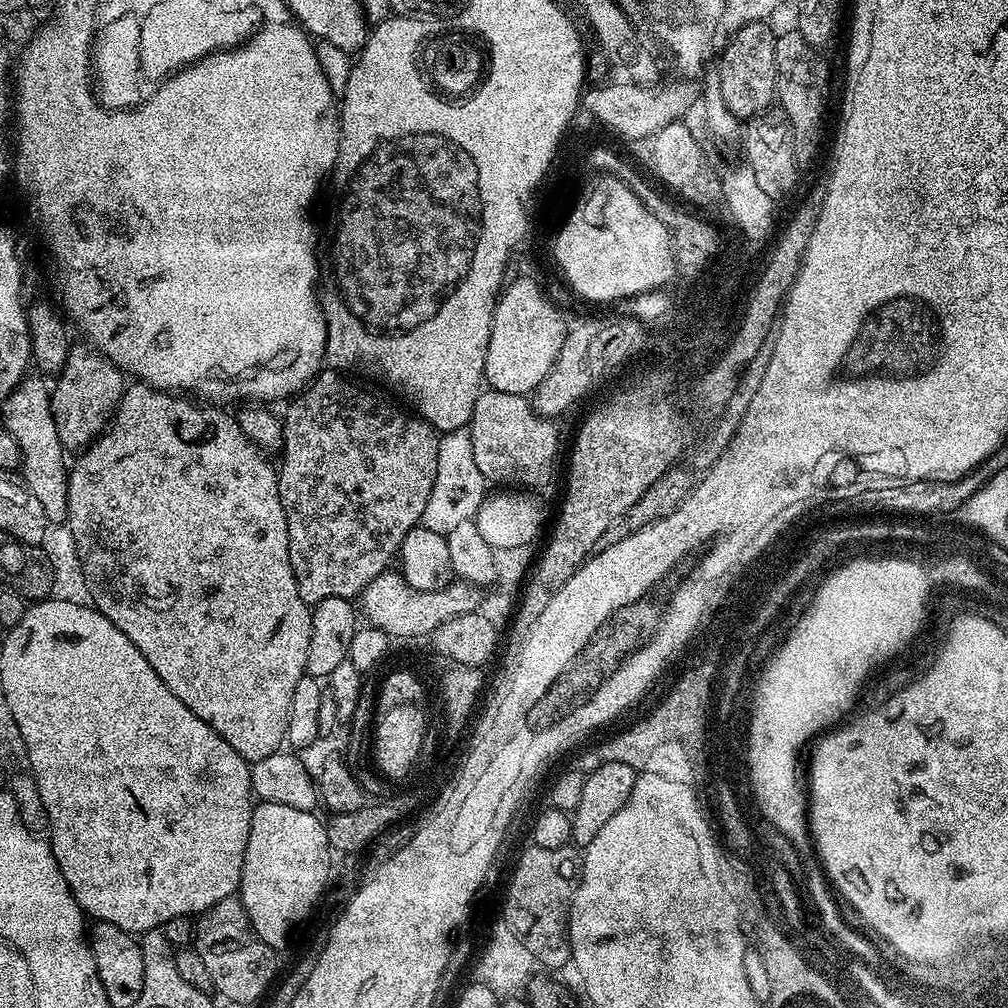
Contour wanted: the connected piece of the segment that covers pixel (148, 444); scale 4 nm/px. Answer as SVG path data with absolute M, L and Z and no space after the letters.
M132 382L125 387L124 397L121 398L119 406L116 407L116 412L112 415L108 427L75 457L75 460L77 459L76 465L73 463L68 473L69 510L66 527L71 536L71 543L75 547L77 558L80 559L80 571L87 595L90 597L91 607L106 618L110 618L110 622L114 622L114 626L118 626L118 630L122 630L122 634L126 634L126 638L130 638L130 642L134 642L134 646L138 646L138 650L142 650L146 662L150 662L150 666L154 666L154 674L158 674L158 678L162 678L162 682L166 682L166 686L170 686L170 694L174 694L174 698L178 698L178 702L182 702L190 710L194 710L194 714L198 714L198 718L202 718L202 722L206 722L206 726L210 726L218 734L222 734L222 738L226 738L226 742L230 742L230 746L234 746L234 750L238 750L241 758L249 762L270 758L270 754L281 751L282 745L285 743L286 726L290 718L290 702L294 698L294 686L298 686L298 682L306 674L306 654L310 650L310 630L312 629L312 608L298 594L298 582L294 578L294 570L290 564L290 538L288 537L286 510L282 506L282 498L278 490L278 472L273 461L271 464L267 458L269 457L256 444L248 440L247 434L239 428L235 415L231 411L228 412L220 406L205 406L184 394L162 392L155 388L149 388L146 384Z

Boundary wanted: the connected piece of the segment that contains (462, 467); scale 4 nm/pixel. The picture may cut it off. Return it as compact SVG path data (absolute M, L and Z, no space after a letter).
M459 428L440 436L438 446L438 474L434 490L430 492L430 502L422 514L420 524L447 536L462 523L475 521L476 512L482 506L486 495L486 481L482 470L474 462L474 442L470 442L467 428Z

